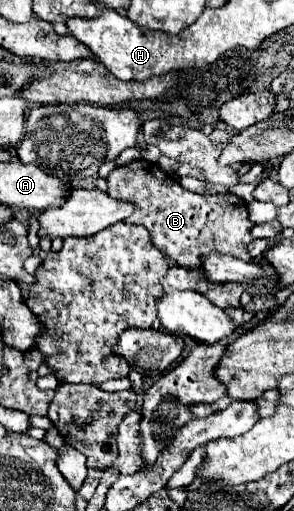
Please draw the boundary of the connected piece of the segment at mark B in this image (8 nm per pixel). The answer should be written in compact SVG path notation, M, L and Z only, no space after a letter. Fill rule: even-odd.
M116 167L108 177L108 195L122 201L132 201L136 211L128 217L130 225L144 225L150 231L152 243L166 257L184 267L200 267L200 261L210 251L226 253L242 261L250 261L246 251L252 241L246 203L234 193L192 193L168 177L160 167Z

